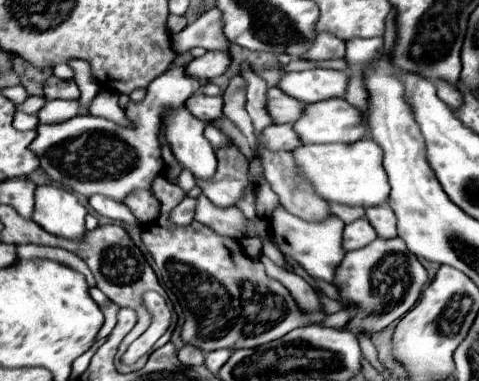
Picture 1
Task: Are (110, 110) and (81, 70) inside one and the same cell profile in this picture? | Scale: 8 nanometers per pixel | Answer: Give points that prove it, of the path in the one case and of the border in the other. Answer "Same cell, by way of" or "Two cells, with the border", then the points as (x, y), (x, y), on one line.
Two cells, with the border (89, 114), (90, 105), (92, 104), (92, 101), (96, 98), (96, 95), (98, 94), (98, 91), (101, 88)

